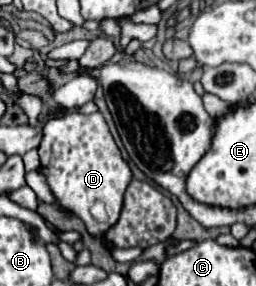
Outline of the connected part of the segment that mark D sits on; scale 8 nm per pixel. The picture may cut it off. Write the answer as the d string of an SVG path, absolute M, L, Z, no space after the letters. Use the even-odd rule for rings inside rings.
M73 111L63 117L53 117L43 123L43 137L37 147L39 151L39 173L45 175L55 201L61 203L65 209L79 215L87 231L95 237L105 233L113 221L117 221L123 205L123 195L133 179L129 165L123 161L119 147L113 141L113 135L103 119L101 113L85 115L79 111ZM95 201L105 203L107 209L107 223L97 223L89 209Z

